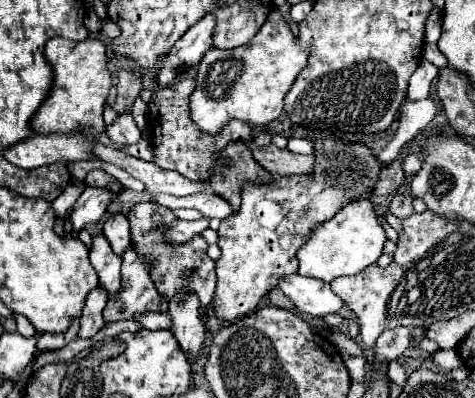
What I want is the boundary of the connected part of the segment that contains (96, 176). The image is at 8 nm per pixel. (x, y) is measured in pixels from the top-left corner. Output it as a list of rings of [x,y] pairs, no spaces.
[[[102,169],[90,171],[88,177],[86,177],[86,185],[90,185],[90,187],[108,187],[108,189],[112,189],[112,193],[120,193],[120,189],[122,189],[120,183],[116,179],[112,179],[108,173],[104,173]]]

